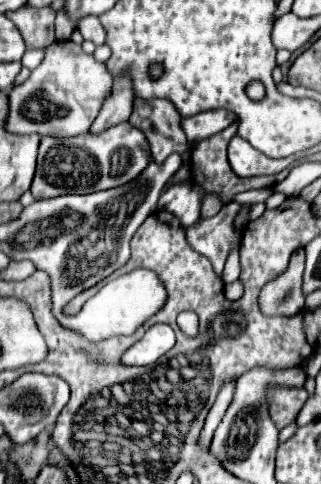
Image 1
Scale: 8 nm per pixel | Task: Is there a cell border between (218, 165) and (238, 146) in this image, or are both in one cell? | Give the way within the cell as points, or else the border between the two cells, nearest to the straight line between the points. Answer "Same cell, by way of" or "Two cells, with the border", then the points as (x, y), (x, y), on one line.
Two cells, with the border (238, 134), (232, 136), (227, 147), (227, 159), (236, 176), (276, 175), (291, 167)

